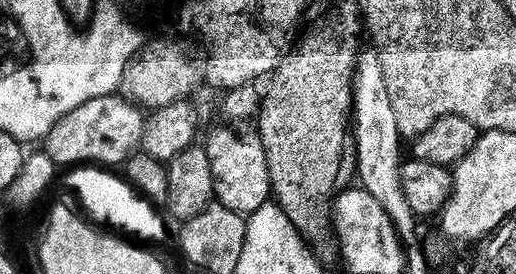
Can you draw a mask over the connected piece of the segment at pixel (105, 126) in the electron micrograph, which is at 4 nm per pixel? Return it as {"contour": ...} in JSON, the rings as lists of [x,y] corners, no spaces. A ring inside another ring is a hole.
{"contour":[[[119,95],[90,99],[82,106],[69,109],[59,117],[44,137],[44,152],[56,166],[90,163],[120,166],[141,145],[144,122],[143,113]]]}

